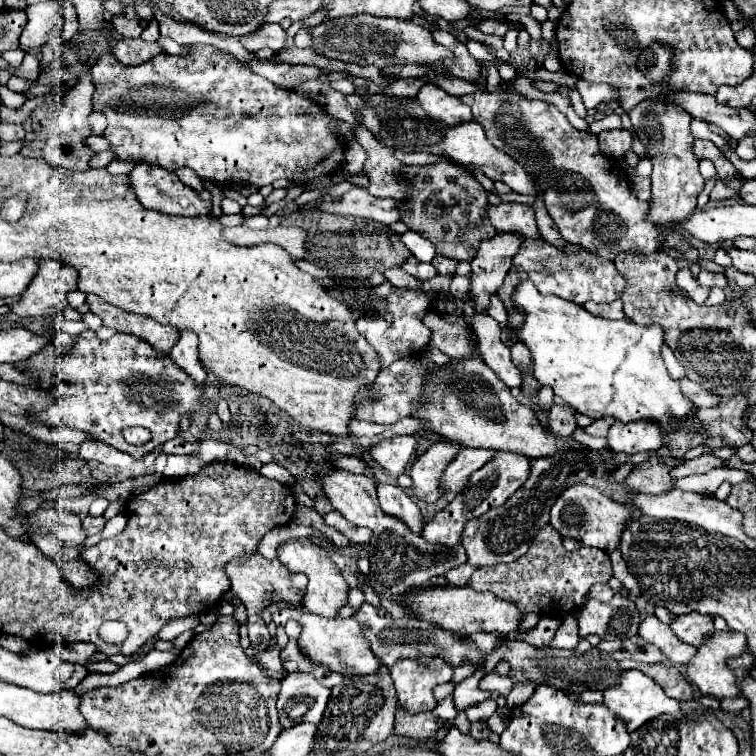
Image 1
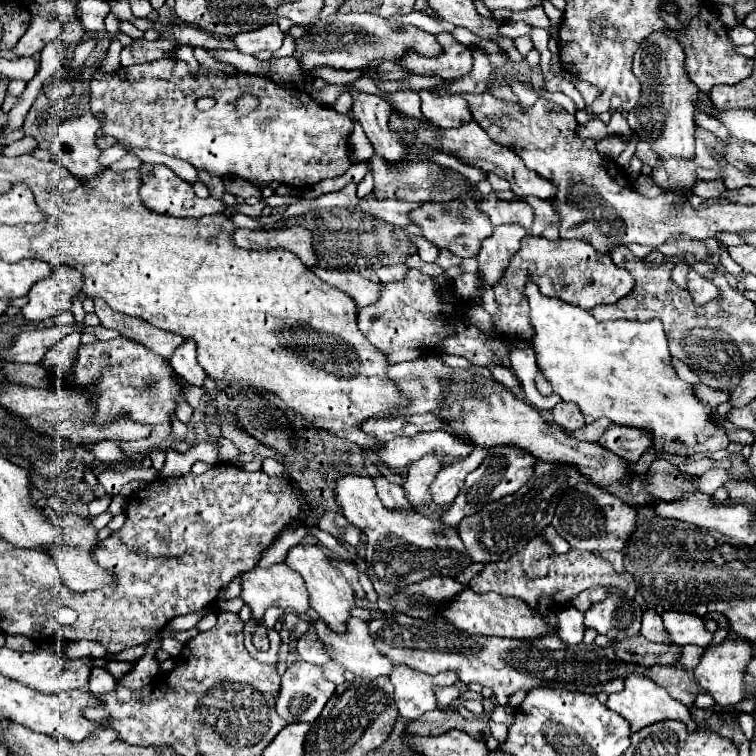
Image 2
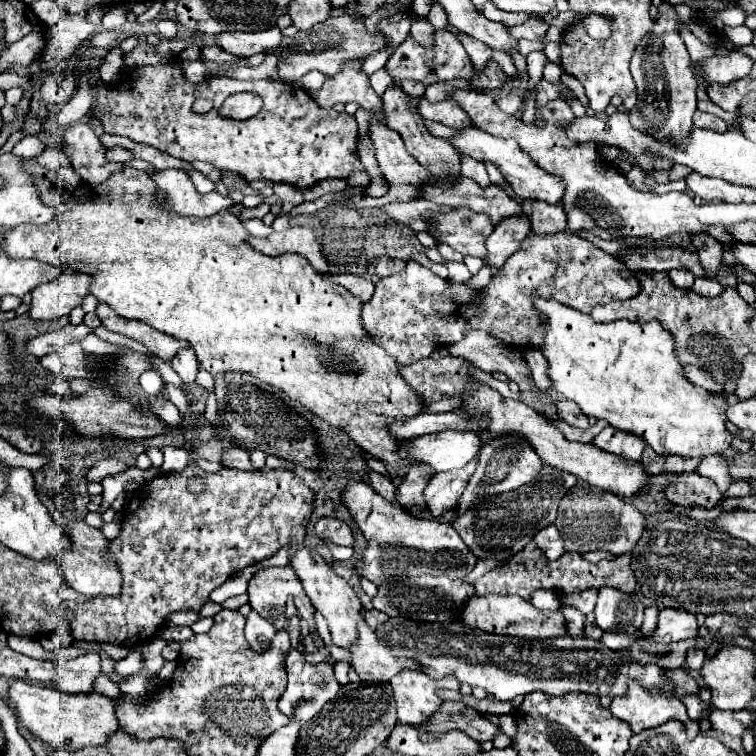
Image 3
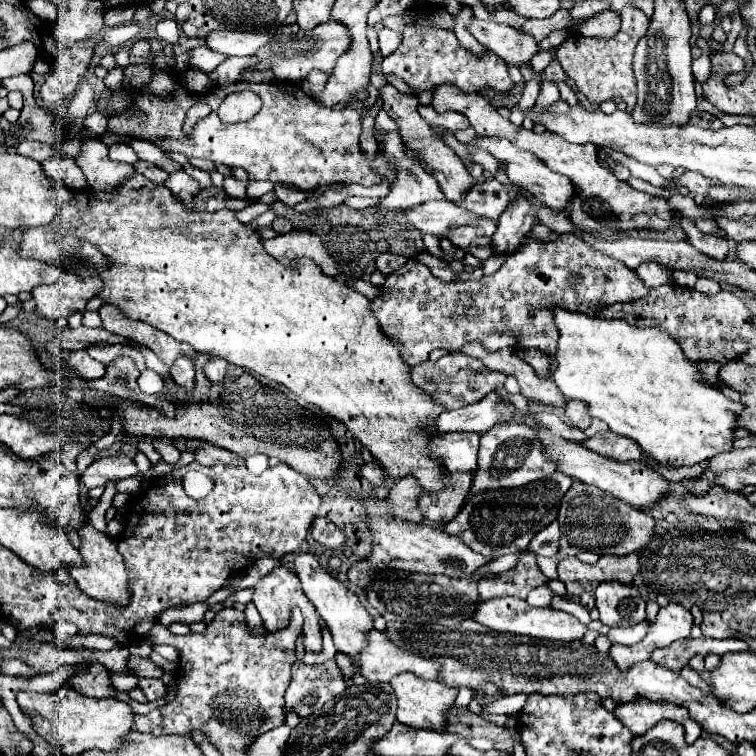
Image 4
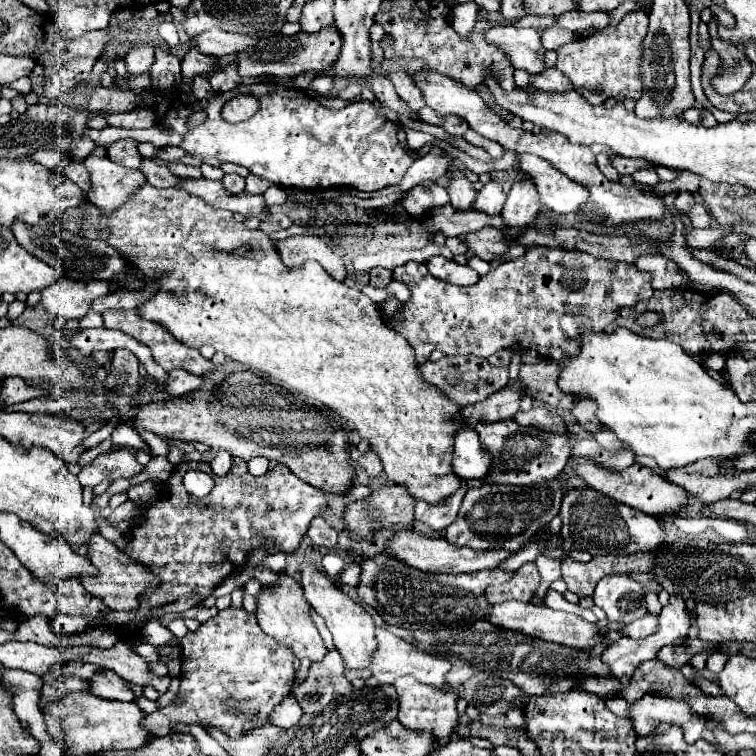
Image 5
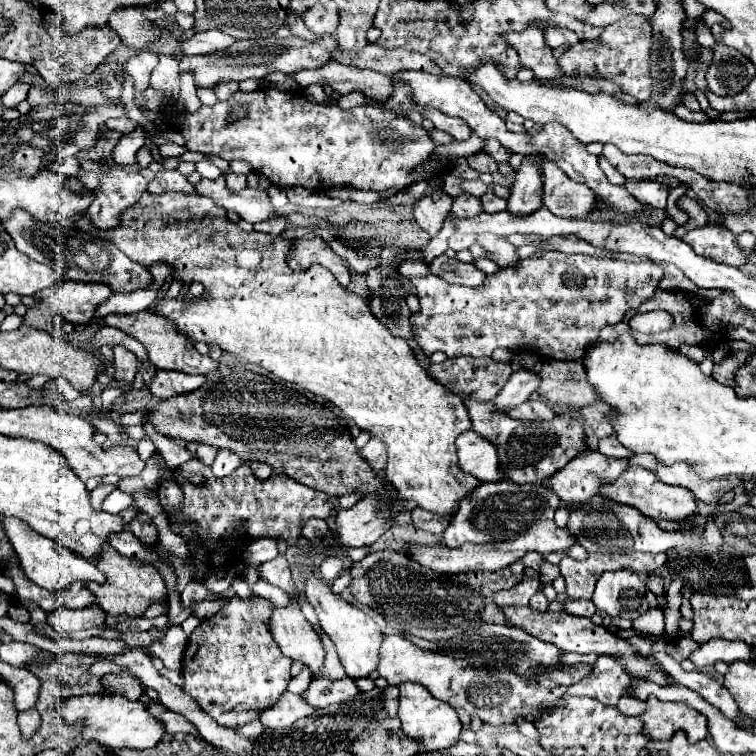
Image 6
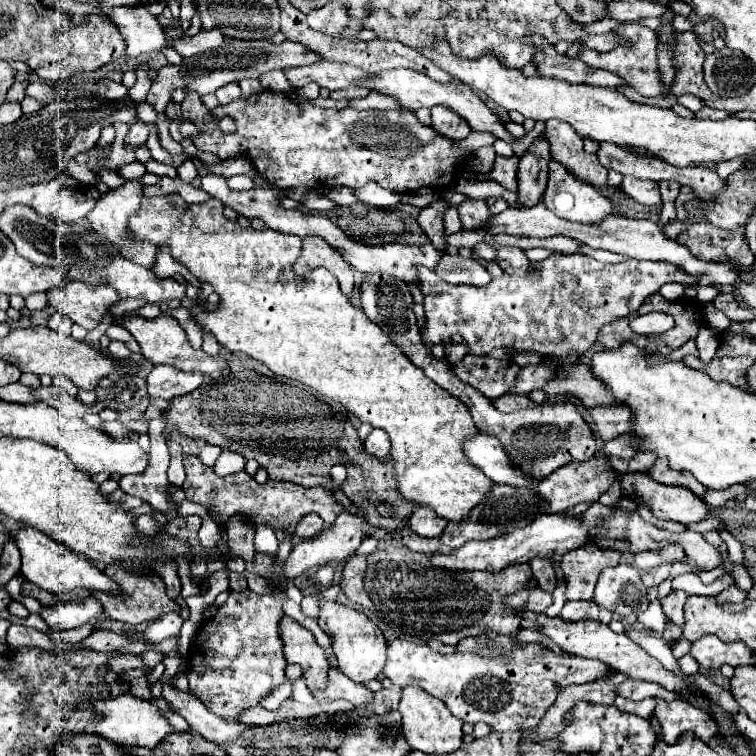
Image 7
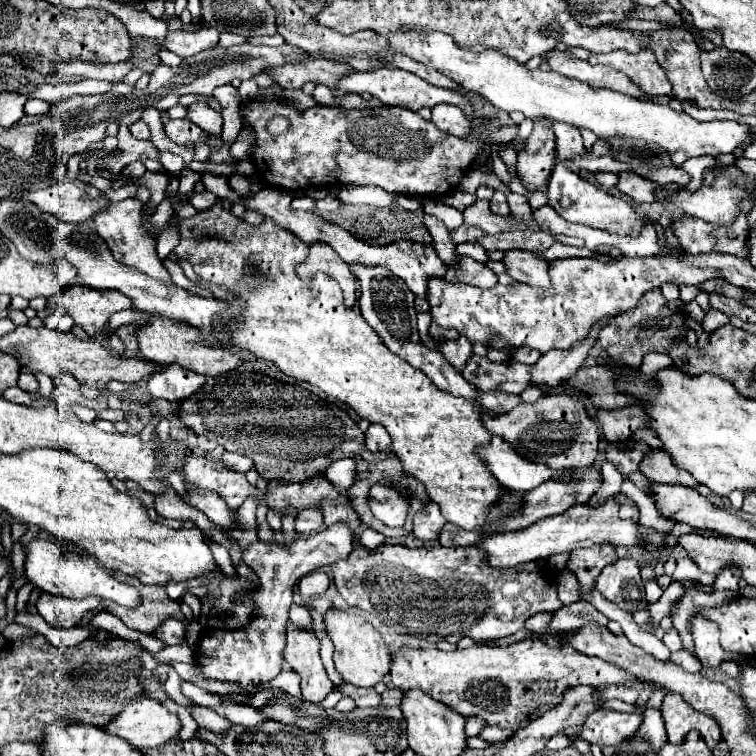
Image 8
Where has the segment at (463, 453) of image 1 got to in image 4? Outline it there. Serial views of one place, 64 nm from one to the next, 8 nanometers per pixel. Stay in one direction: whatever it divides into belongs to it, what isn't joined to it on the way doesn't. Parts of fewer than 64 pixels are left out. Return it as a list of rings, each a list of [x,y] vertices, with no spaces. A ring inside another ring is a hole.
[[[448,472],[448,488],[444,492],[424,492],[420,506],[430,522],[450,522],[466,502],[472,472]]]

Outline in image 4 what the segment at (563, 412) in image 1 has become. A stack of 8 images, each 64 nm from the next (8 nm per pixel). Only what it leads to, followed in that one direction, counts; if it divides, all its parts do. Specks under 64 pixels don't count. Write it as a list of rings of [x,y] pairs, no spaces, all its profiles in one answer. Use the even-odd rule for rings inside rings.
[[[566,400],[564,416],[572,426],[578,426],[580,430],[586,430],[590,426],[590,416],[586,412],[586,406],[578,400]]]

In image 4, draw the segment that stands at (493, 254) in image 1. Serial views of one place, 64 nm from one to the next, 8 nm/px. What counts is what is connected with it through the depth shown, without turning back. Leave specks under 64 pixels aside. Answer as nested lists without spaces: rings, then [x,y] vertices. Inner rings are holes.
[[[520,198],[516,200],[508,212],[504,212],[498,218],[498,230],[492,236],[492,248],[494,254],[510,254],[520,244],[524,238],[530,234],[534,226],[534,208],[528,200]]]

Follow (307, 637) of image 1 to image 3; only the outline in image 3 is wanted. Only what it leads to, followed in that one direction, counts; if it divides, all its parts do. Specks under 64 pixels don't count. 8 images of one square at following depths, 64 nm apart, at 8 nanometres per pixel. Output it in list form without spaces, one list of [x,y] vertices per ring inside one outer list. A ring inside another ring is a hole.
[[[360,622],[356,644],[352,644],[352,648],[348,650],[352,656],[350,666],[364,682],[388,682],[402,668],[422,670],[422,666],[414,660],[394,658],[366,622]]]

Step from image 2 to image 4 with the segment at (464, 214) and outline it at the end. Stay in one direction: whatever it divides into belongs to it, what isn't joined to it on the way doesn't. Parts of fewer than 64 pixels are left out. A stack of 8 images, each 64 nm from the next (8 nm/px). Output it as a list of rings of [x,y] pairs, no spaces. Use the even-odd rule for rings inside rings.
[[[478,218],[474,224],[464,224],[460,228],[452,228],[452,232],[448,232],[448,240],[456,248],[470,252],[480,262],[484,262],[486,258],[490,258],[494,254],[492,246],[490,246],[494,232],[496,232],[496,222],[492,222],[488,218]]]

